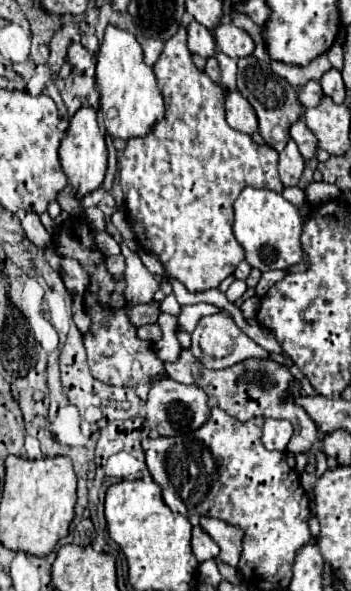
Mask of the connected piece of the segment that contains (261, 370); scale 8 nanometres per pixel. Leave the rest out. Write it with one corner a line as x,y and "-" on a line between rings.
183,348
175,362
165,362
165,372
183,384
197,384
209,398
209,406
223,408
229,416
245,422
251,418
285,418
293,424
293,436
289,442
289,452
307,452
319,438
319,430
311,416
295,404
295,378
279,362
267,358
247,358
235,366
223,370
205,368
189,348

